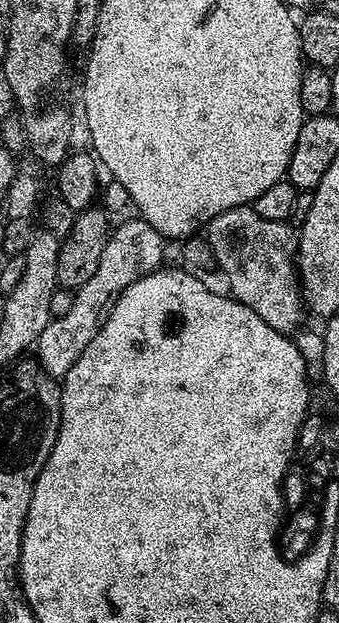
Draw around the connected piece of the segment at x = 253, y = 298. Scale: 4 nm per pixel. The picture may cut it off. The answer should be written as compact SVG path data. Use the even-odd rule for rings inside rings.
M250 205L221 212L207 223L205 237L211 245L215 265L231 285L230 297L245 304L269 328L290 335L300 329L305 313L301 283L297 273L297 234L287 222L265 220Z

